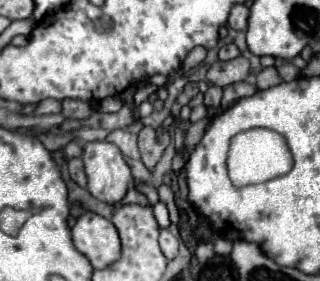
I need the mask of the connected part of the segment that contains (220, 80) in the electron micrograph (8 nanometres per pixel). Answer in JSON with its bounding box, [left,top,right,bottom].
[206,56,250,86]

